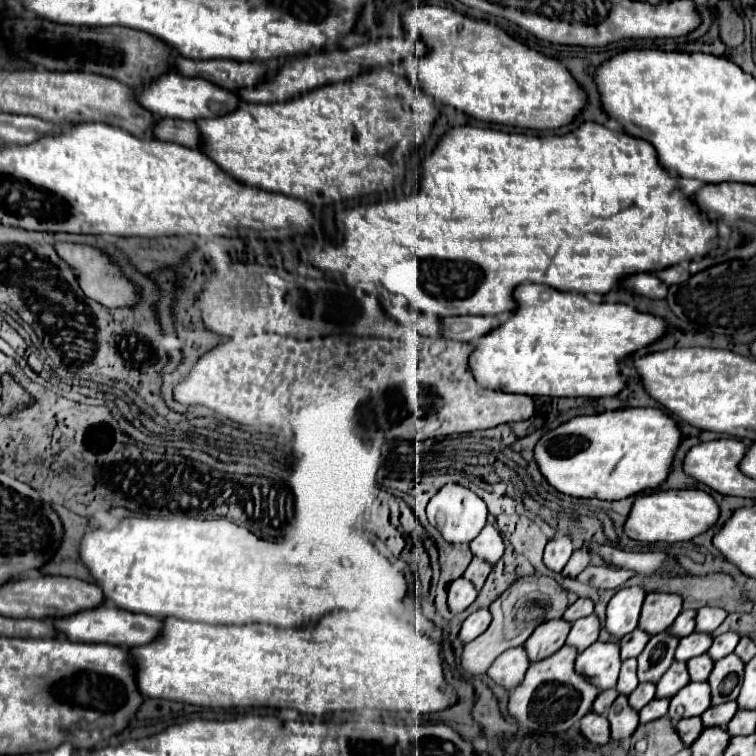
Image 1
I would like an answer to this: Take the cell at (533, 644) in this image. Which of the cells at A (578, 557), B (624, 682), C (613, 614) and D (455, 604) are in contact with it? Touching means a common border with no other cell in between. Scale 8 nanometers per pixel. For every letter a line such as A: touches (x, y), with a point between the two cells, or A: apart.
A: apart
B: apart
C: apart
D: apart

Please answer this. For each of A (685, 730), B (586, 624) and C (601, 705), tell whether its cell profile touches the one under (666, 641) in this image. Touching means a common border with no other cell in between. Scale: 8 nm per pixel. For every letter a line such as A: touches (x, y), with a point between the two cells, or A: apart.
A: apart
B: apart
C: apart

